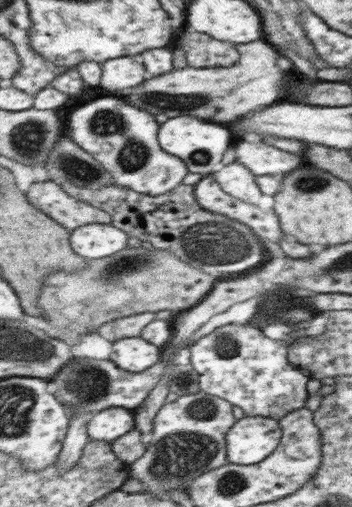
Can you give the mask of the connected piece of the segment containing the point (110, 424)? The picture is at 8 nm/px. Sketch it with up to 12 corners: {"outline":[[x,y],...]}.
{"outline":[[112,407],[94,414],[94,440],[114,443],[137,428],[136,411]]}

